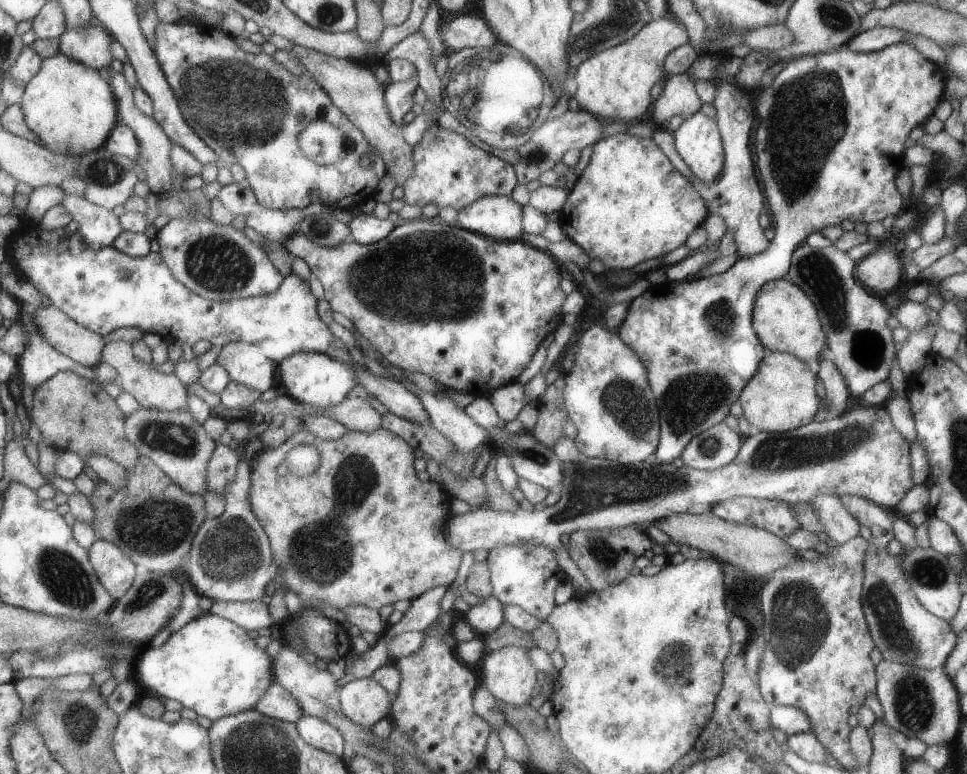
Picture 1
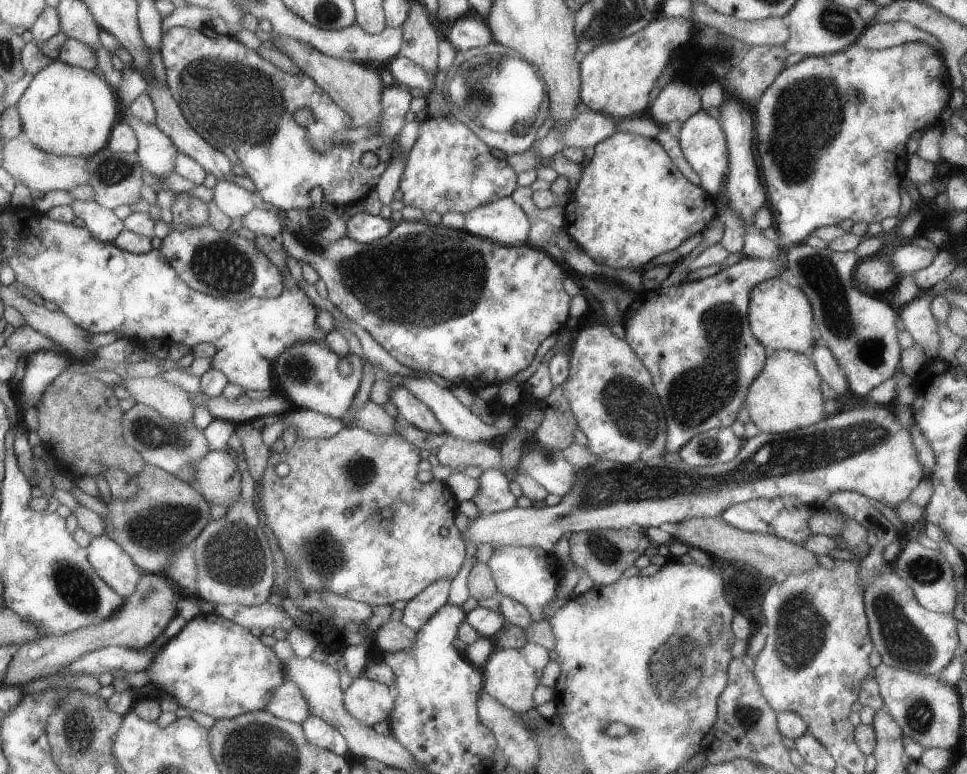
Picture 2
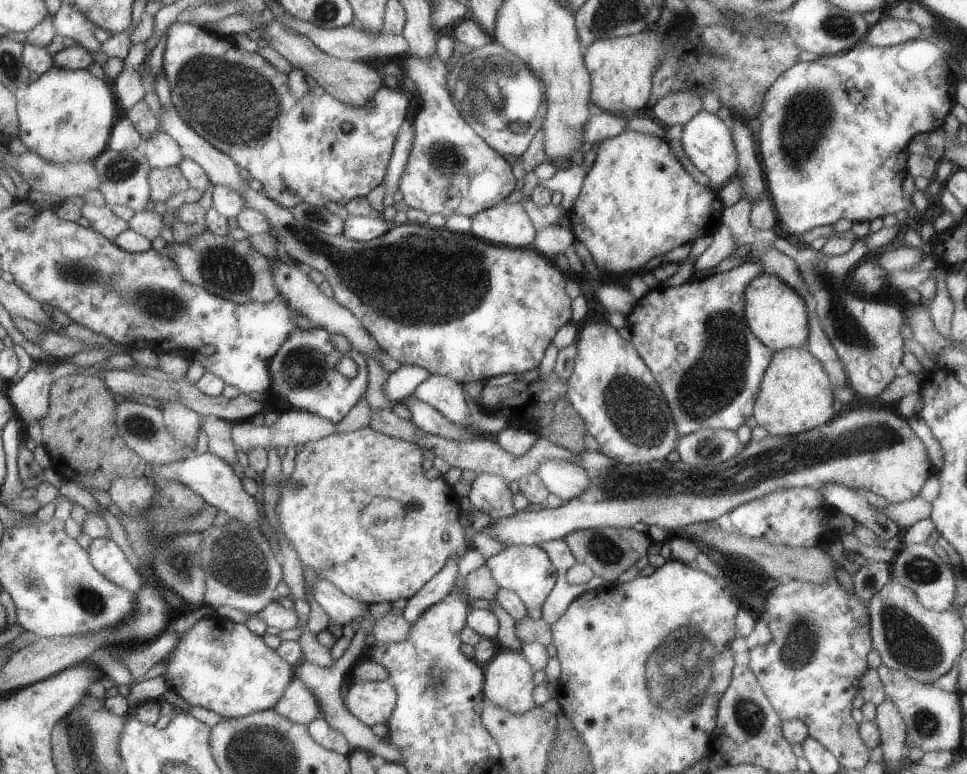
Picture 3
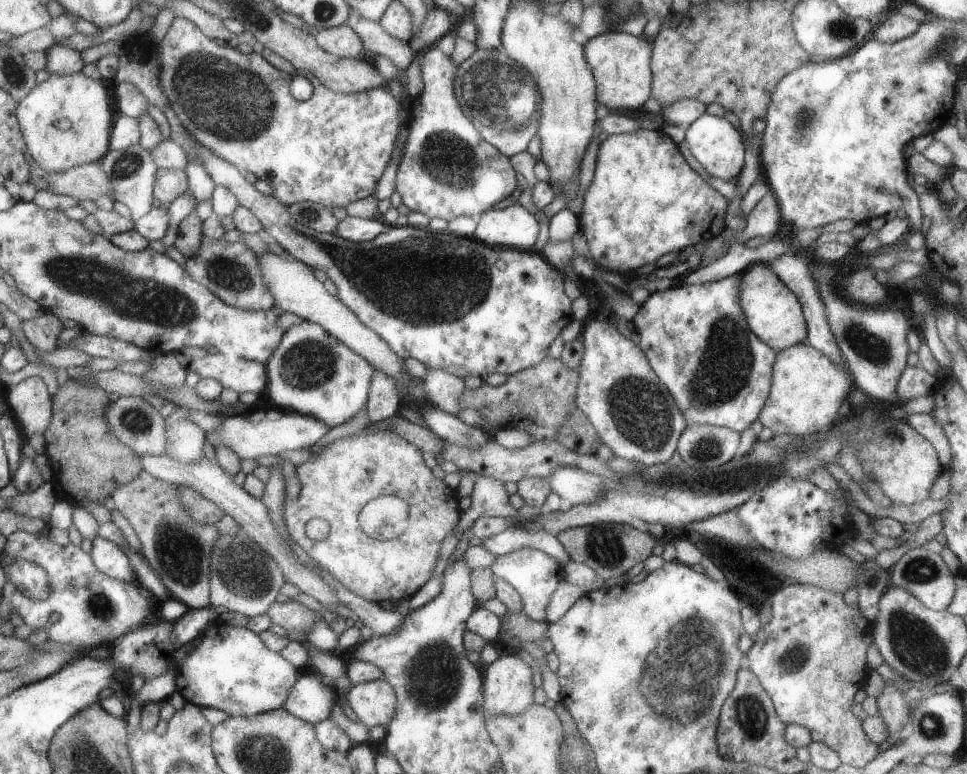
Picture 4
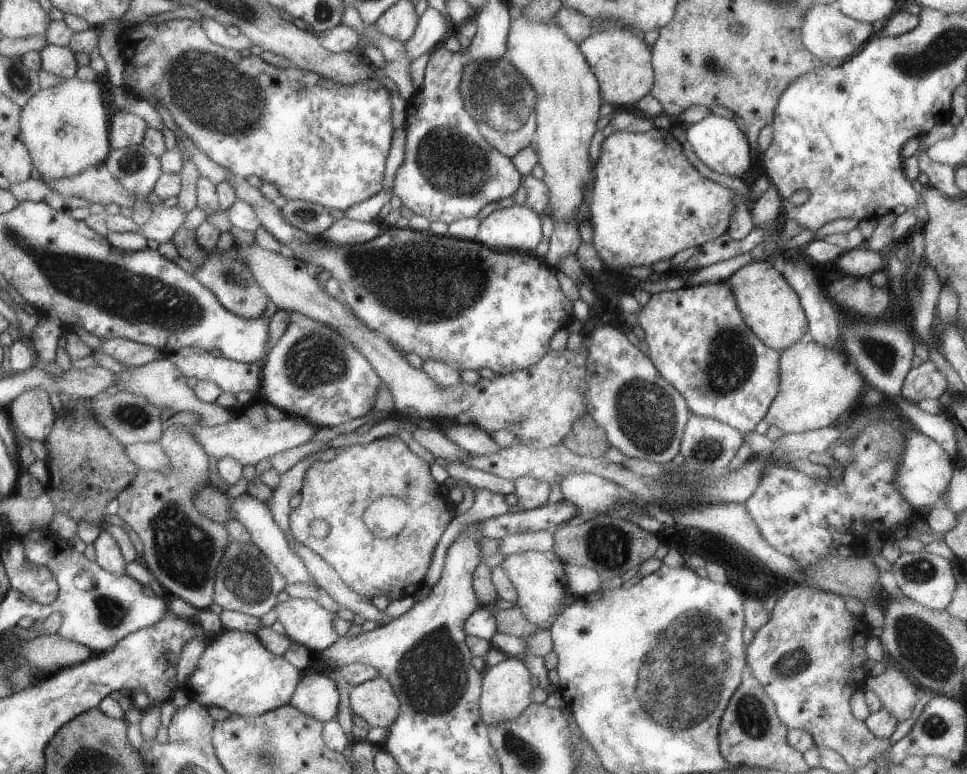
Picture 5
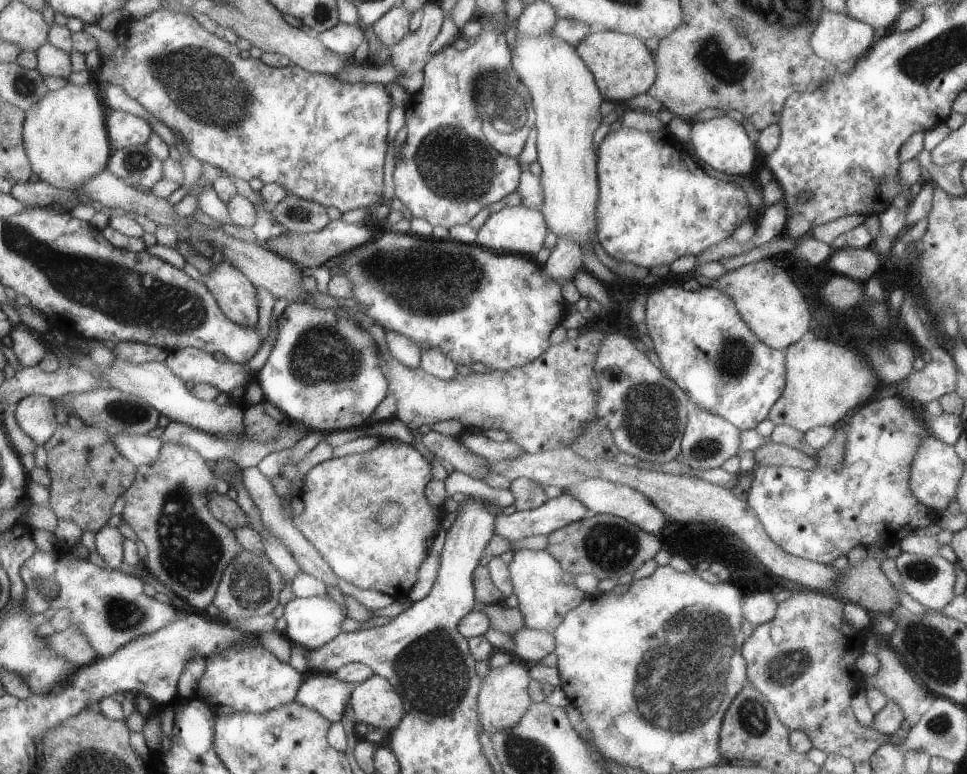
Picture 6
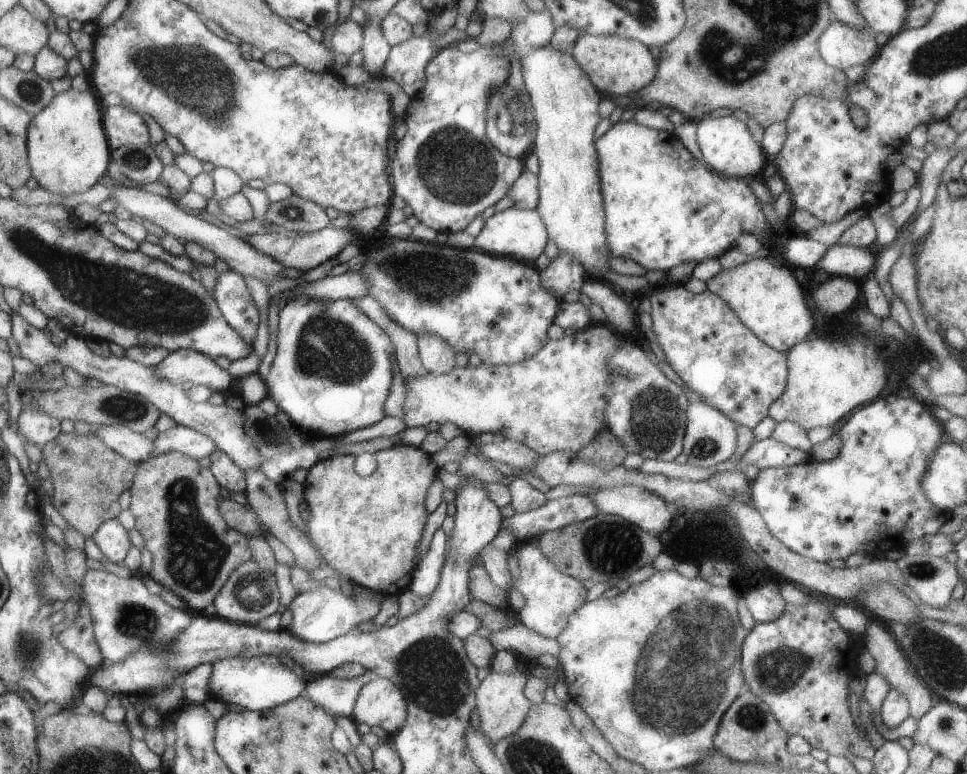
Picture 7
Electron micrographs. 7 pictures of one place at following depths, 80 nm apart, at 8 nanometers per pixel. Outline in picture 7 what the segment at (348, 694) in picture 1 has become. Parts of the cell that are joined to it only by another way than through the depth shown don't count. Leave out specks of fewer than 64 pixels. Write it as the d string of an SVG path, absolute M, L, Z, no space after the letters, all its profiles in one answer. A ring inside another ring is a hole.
M376 677L359 690L350 718L355 724L377 726L393 735L403 726L405 716L405 700L399 687L387 678Z

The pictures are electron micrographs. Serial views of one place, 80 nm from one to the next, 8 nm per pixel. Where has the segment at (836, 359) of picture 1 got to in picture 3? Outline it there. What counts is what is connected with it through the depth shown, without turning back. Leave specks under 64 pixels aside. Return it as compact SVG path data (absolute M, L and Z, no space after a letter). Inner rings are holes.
M775 237L769 244L795 261L815 303L815 312L822 331L843 363L847 386L863 398L877 397L896 377L895 368L902 362L904 339L899 328L905 324L905 320L904 314L897 306L861 298L861 295L853 296L843 284L845 275L851 272L868 252L865 239L857 239L845 254L834 257L825 256L811 247L791 246L782 237Z

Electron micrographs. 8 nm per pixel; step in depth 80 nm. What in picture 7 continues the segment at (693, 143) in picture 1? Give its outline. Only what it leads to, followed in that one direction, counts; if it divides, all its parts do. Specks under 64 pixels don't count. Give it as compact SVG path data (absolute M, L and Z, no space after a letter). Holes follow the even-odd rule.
M732 115L725 117L705 116L695 123L697 125L696 142L703 157L702 161L708 164L709 168L713 168L715 172L725 174L725 176L741 178L753 178L763 171L763 164L767 161L767 157L763 154L761 146L753 140L745 123L733 118Z

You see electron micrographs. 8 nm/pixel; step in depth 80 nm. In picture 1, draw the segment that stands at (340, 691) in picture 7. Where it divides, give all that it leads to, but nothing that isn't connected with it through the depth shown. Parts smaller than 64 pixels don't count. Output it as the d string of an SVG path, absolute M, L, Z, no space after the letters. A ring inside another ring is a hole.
M269 684L265 694L257 700L257 704L253 706L253 710L257 710L259 714L273 718L273 720L295 723L301 716L299 704L291 698L291 694L281 688L279 684Z

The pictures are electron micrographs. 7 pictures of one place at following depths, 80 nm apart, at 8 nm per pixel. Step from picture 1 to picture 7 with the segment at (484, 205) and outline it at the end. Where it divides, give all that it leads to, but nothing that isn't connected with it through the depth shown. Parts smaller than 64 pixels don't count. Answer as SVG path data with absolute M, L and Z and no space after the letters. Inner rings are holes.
M511 206L501 212L495 212L485 220L483 228L472 245L472 248L497 256L509 256L534 264L537 257L543 253L547 244L547 232L536 209L522 210Z

